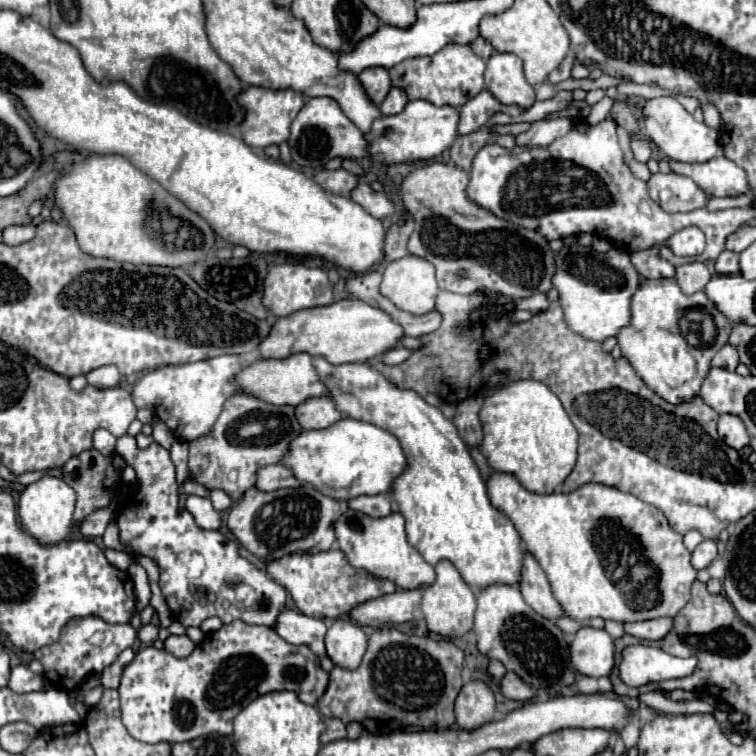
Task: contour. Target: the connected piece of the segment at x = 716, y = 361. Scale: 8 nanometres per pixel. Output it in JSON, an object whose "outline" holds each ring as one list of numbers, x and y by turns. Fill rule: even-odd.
{"outline":[[725,344,711,360,711,366,717,366,717,368,725,368,725,370,735,370,739,364,739,356,737,356,737,350,731,346,731,344]]}

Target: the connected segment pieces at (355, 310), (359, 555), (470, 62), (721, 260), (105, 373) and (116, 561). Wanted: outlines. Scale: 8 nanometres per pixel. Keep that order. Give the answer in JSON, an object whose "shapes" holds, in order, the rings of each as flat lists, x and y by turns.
{"shapes":[[[345,298,331,306,309,308,285,318,277,318,267,340,261,342,261,358,285,358,293,352,309,352,311,356,323,356,331,364,369,362,397,348,405,336,403,326,397,324,387,312,369,306,357,298]],[[347,510,335,524,335,536,339,548,345,552,353,568,363,568,377,578,391,580,397,588,409,590,417,586,429,586,435,580,435,568,423,560,423,556,407,542,405,518,395,512,387,518,371,518,363,512]],[[449,44,449,48,441,48,441,52,427,58,409,58,389,70,391,84,405,90,409,100,427,100,435,106,453,106,459,108,467,100,475,98,483,86,485,62,471,52,469,46]],[[723,250,721,256,715,260,715,270,719,274,739,274,739,256,735,252]],[[101,366,101,368,95,368,93,372,87,372,85,378,87,378,87,382,91,386,97,386,97,388,113,388,113,386,119,384,121,374,113,366]],[[105,550,105,558,113,564,113,566,117,566,117,568,121,568,121,570,127,570,129,568,129,564,133,562,133,556,131,554,127,554,127,552,119,552,119,550]]]}

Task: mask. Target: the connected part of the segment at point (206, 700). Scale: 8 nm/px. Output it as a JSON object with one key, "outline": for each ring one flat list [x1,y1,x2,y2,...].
{"outline":[[233,620,223,624,221,630,207,634,187,658,175,658,165,650,153,646,137,652,135,660,125,668,119,694,121,694,121,712,127,732,141,742,191,742,207,734,229,736,233,732,233,718,245,704,253,702,257,696,275,690,297,692,299,700,311,706,317,706,329,684,329,674,321,668,319,658,307,646,291,646,285,642,273,628,245,624,243,620]]}

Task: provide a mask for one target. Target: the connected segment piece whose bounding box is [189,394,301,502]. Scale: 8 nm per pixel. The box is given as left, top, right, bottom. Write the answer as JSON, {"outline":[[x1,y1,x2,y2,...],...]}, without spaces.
{"outline":[[249,394,231,396,225,402,217,424,209,436,189,442,189,476,207,490,223,490,237,502,245,490,255,486,255,474,261,466,279,464,289,442,301,432,293,406,275,406]]}

